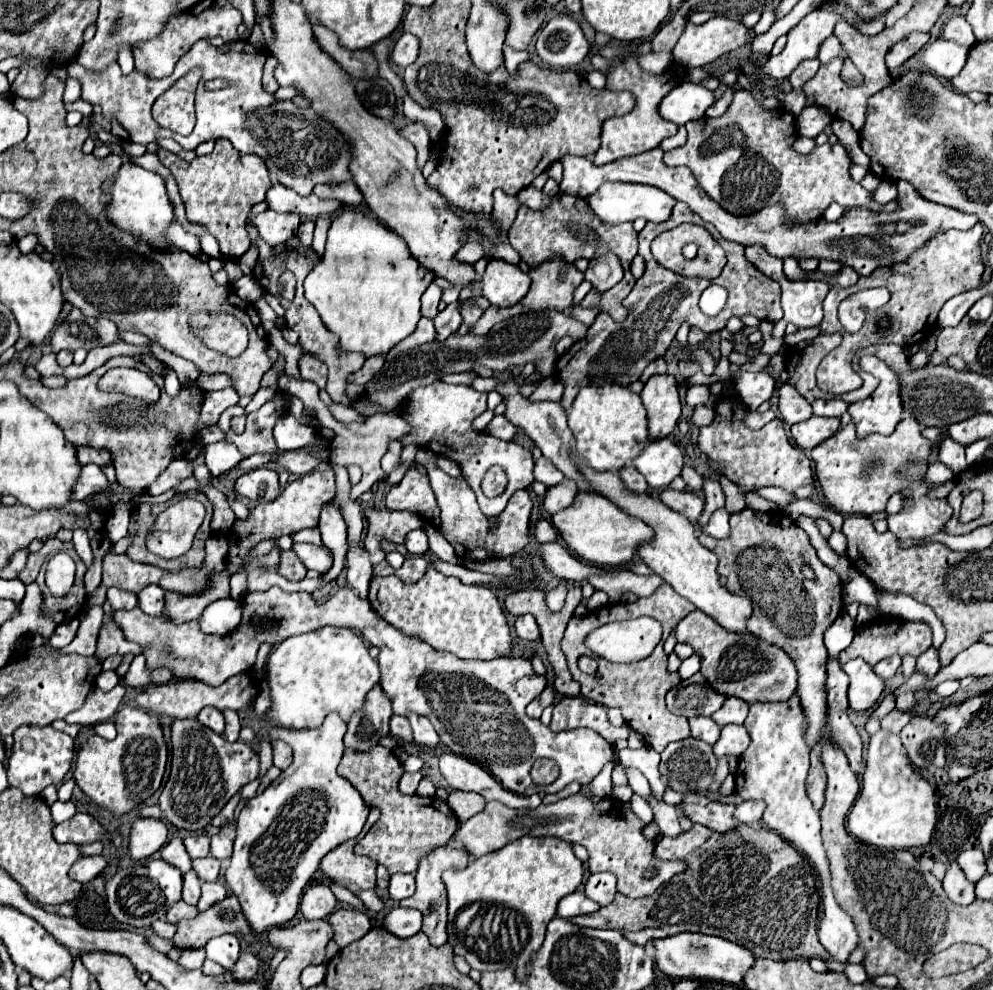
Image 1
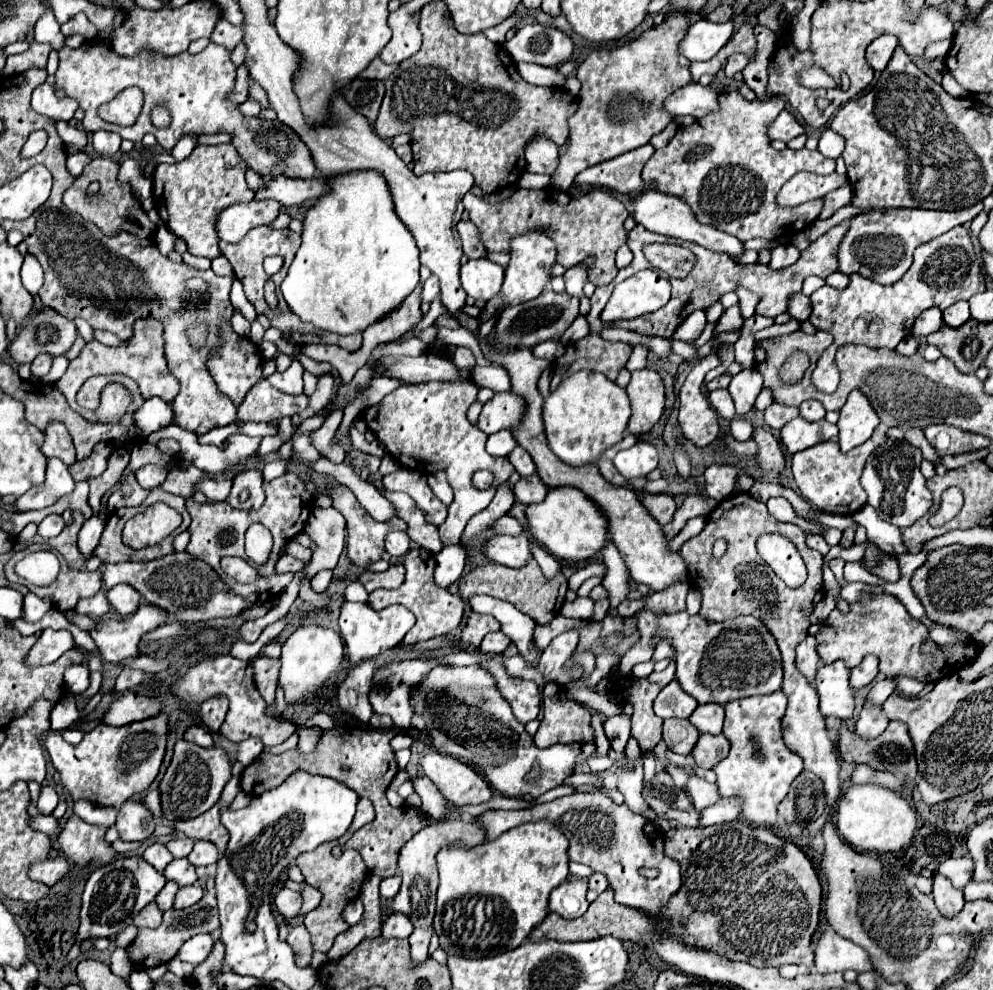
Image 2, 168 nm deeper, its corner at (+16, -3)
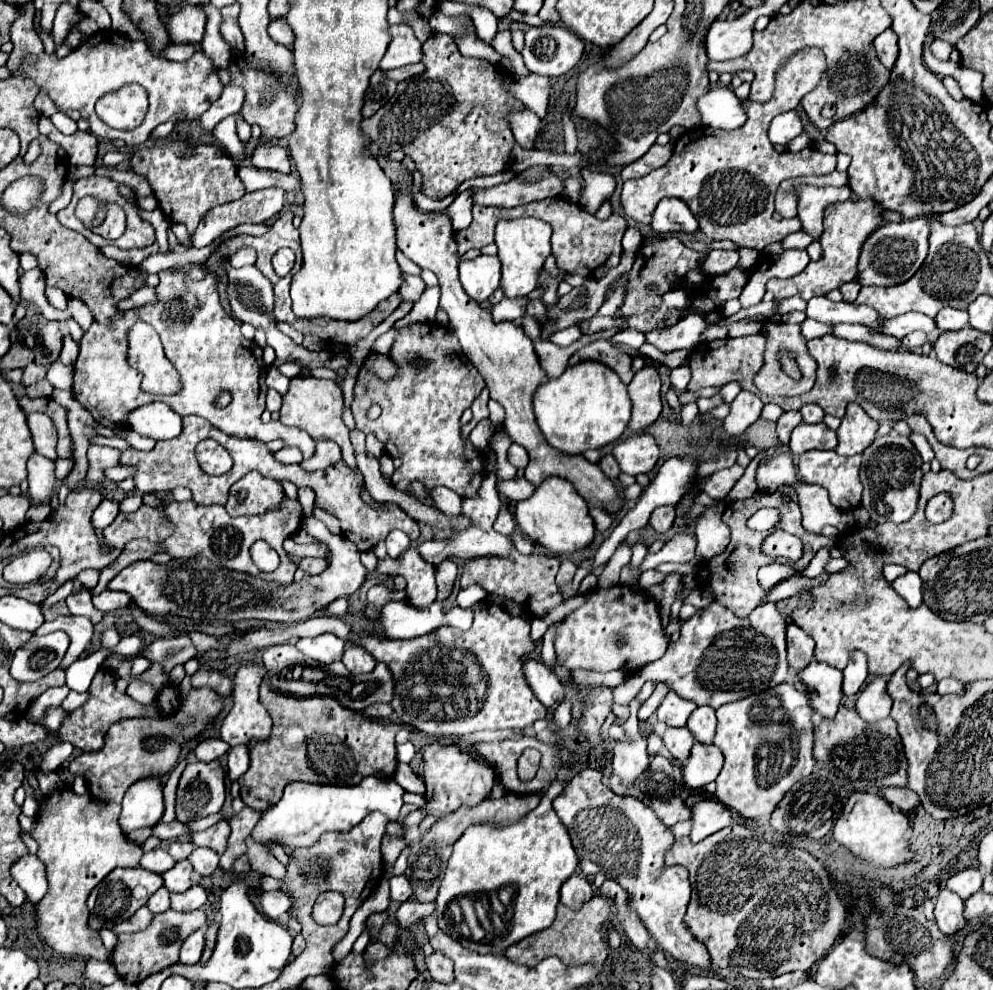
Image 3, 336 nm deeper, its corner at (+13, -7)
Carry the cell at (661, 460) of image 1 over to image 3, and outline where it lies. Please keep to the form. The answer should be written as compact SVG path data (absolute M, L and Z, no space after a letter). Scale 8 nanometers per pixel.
M635 433L613 447L613 455L627 475L651 473L659 459L659 447L649 433Z

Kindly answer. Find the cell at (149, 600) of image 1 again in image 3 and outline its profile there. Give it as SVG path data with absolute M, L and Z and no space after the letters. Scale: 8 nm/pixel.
M105 589L103 593L93 595L93 605L99 611L103 611L103 613L125 609L129 605L129 601L131 601L131 597L127 597L127 593L123 593L123 591L109 591L109 589Z

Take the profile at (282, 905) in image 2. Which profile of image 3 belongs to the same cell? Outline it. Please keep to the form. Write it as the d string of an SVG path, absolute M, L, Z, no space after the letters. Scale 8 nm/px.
M267 891L261 895L261 913L269 919L281 919L287 909L289 909L291 901L283 891Z

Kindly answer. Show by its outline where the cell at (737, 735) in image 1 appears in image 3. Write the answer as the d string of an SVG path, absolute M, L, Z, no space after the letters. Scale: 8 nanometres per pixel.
M693 743L691 755L683 767L683 781L689 789L701 789L715 781L723 767L723 753L715 745Z

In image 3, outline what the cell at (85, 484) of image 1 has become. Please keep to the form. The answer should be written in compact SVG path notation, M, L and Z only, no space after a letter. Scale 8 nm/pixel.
M33 453L27 461L29 467L29 497L33 503L45 503L51 499L57 487L55 463L39 453Z

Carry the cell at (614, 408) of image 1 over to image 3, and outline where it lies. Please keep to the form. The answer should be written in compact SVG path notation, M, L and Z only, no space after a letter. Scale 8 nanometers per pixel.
M579 361L577 365L569 365L561 377L545 379L533 395L533 409L537 425L543 431L547 443L559 449L561 453L575 453L575 455L587 449L601 449L617 441L631 419L631 401L627 395L627 385L621 383L619 375L613 369L609 369L599 361Z

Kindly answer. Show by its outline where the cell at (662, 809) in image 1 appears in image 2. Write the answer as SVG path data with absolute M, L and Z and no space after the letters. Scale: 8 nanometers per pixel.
M642 763L636 765L634 769L620 769L618 773L618 791L624 795L624 803L634 811L634 813L644 813L648 811L648 803L642 797Z

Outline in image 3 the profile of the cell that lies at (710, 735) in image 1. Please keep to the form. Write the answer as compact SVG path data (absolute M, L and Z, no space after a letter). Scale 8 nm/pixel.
M667 727L663 733L663 743L665 749L677 759L677 761L687 761L689 751L693 747L693 735L689 733L687 727Z

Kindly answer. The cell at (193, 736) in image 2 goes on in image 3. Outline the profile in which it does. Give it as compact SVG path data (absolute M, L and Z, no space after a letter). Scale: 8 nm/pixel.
M203 739L197 747L195 747L195 759L197 761L215 761L221 759L231 747L223 741L223 739Z

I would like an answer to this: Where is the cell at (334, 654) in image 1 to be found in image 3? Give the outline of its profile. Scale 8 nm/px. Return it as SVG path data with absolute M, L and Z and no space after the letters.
M323 633L315 639L299 639L297 641L297 649L305 657L317 661L319 665L327 665L327 663L339 659L343 655L343 647L345 647L345 641L331 633Z

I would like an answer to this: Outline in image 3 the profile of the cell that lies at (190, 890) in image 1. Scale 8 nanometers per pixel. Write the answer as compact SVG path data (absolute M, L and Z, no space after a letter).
M165 887L157 889L157 893L153 893L147 901L147 907L151 913L163 913L169 909L169 891Z

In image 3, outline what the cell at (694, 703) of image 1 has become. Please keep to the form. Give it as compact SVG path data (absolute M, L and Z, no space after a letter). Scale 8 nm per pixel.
M669 691L657 709L657 719L669 727L685 727L685 723L695 707L697 707L695 703L679 699L673 691Z

